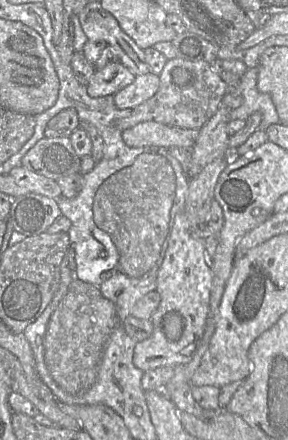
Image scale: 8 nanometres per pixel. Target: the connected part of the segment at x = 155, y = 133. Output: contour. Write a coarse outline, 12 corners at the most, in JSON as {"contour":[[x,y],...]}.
{"contour":[[155,121],[122,131],[129,147],[193,147],[197,129]]}

